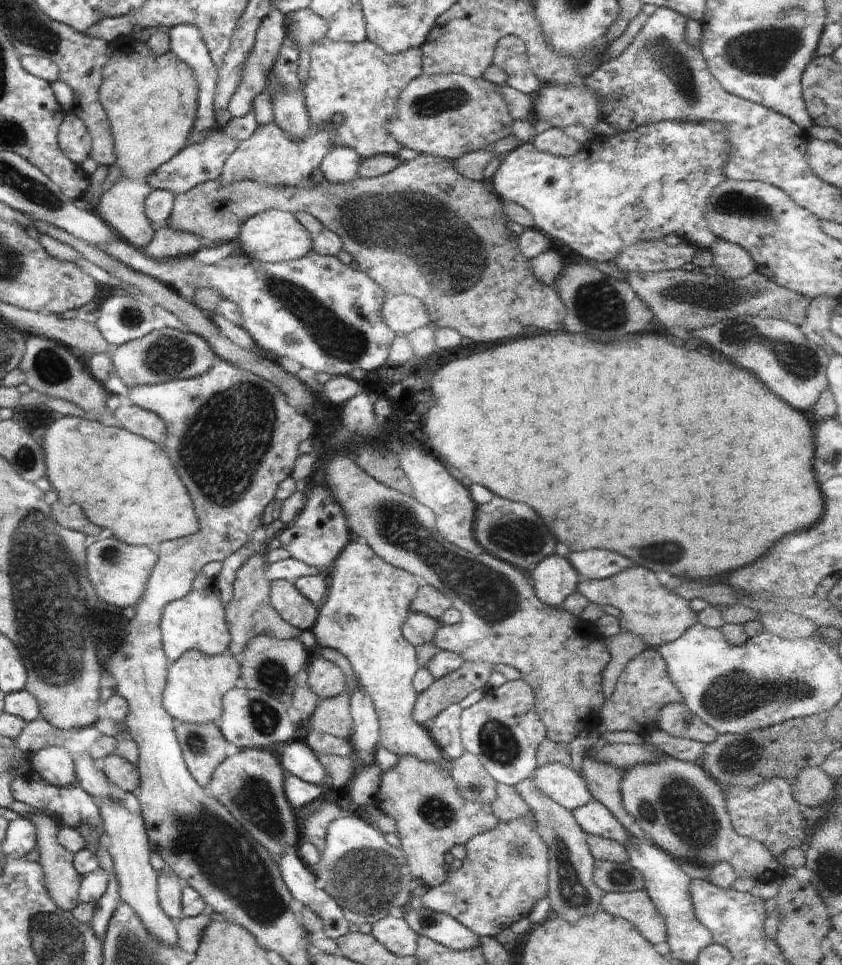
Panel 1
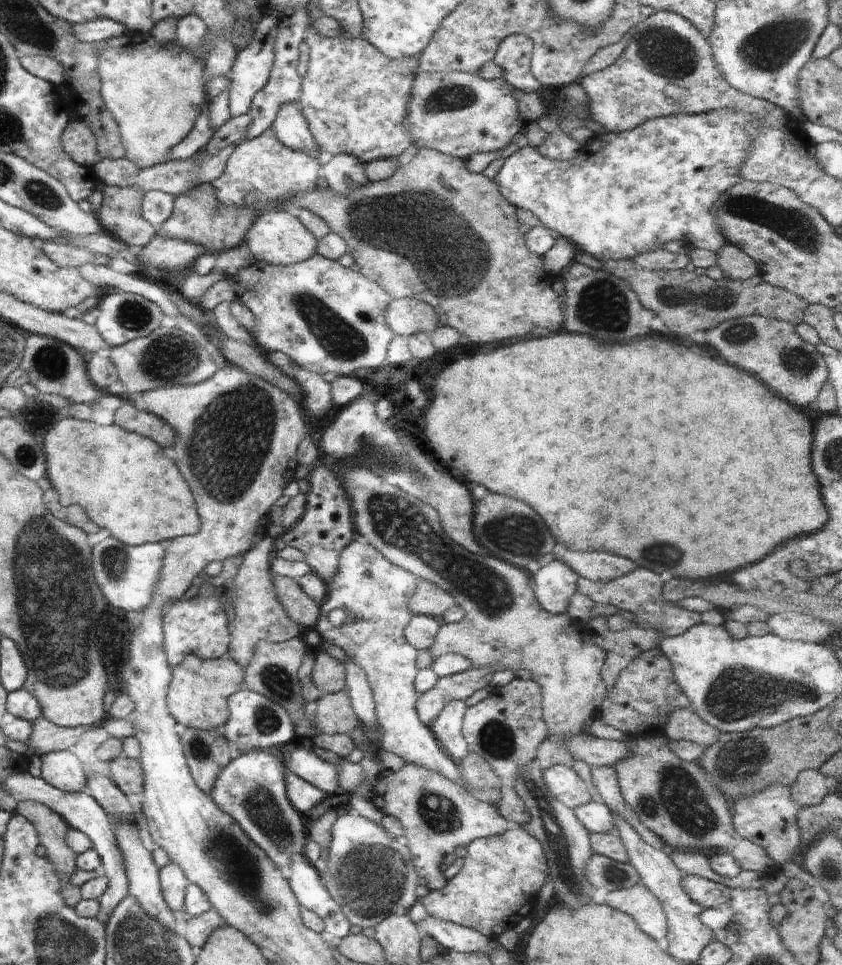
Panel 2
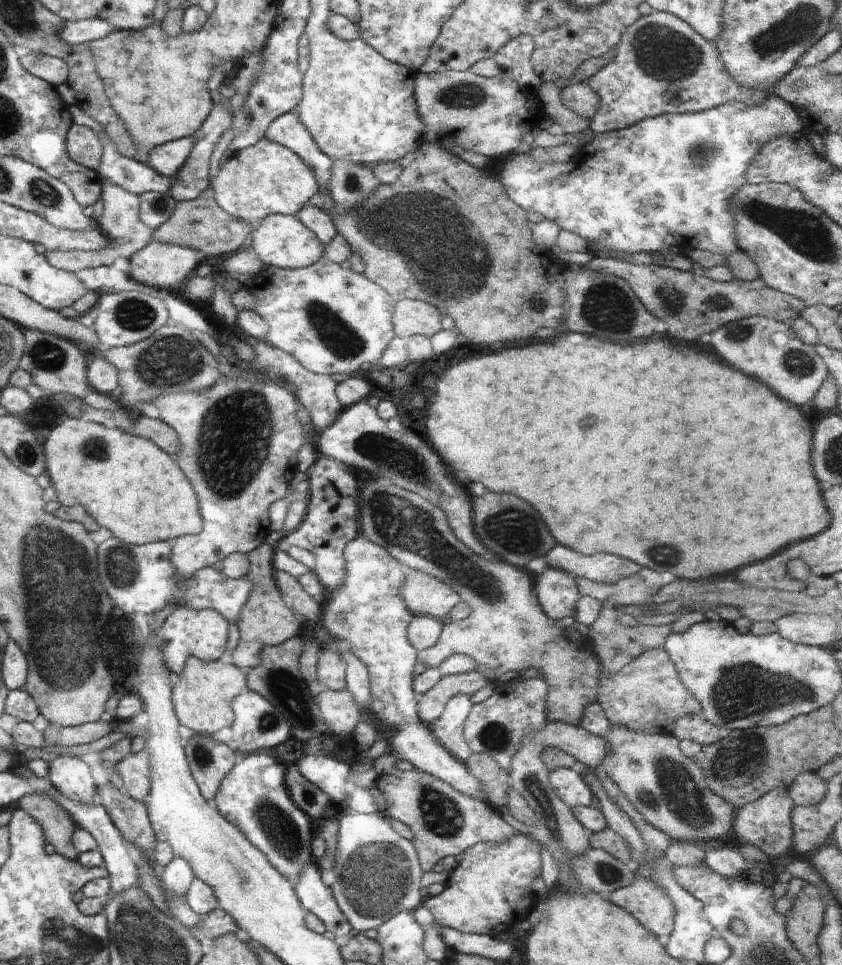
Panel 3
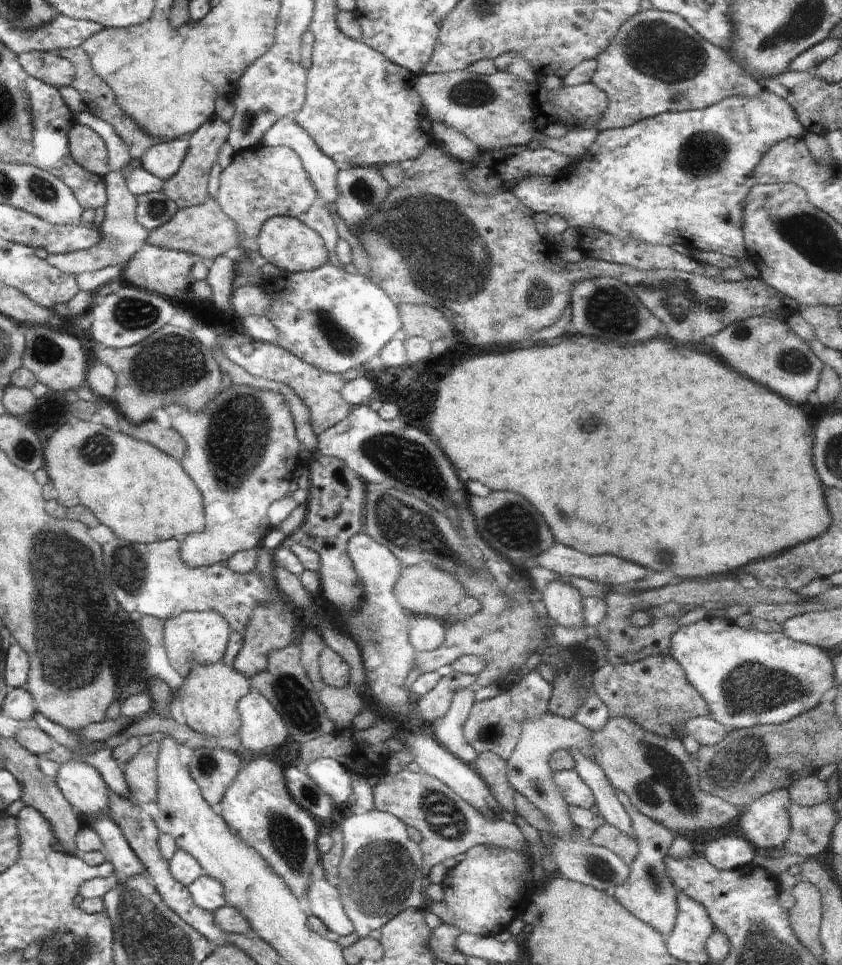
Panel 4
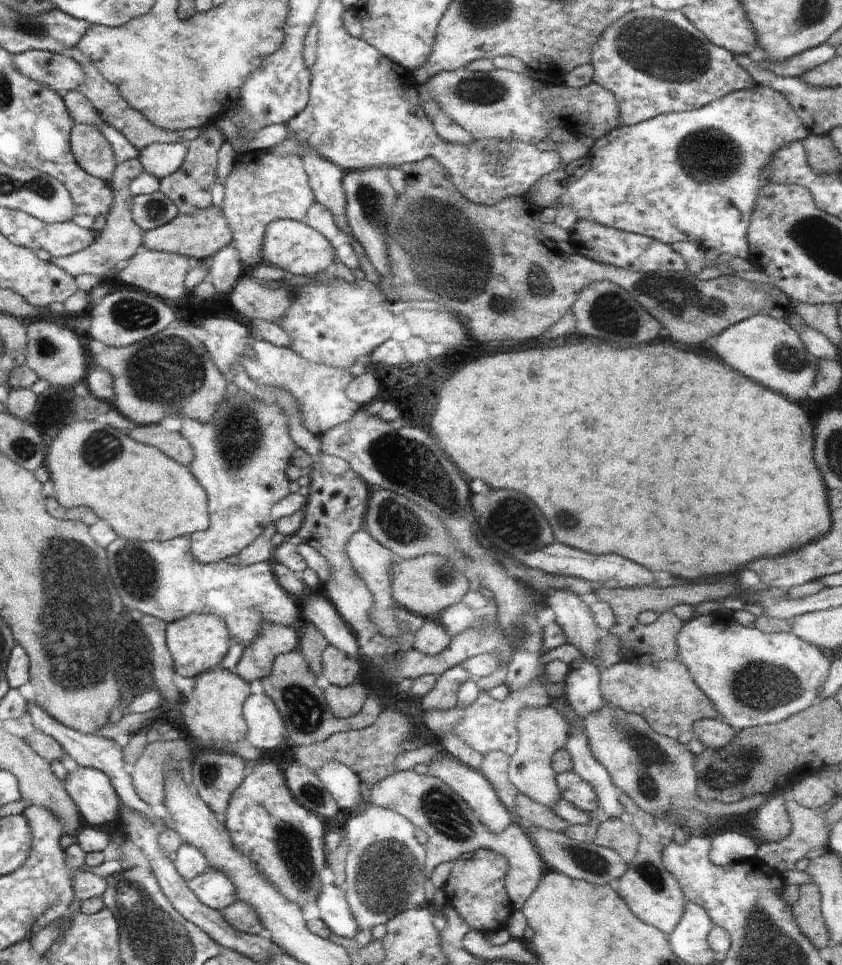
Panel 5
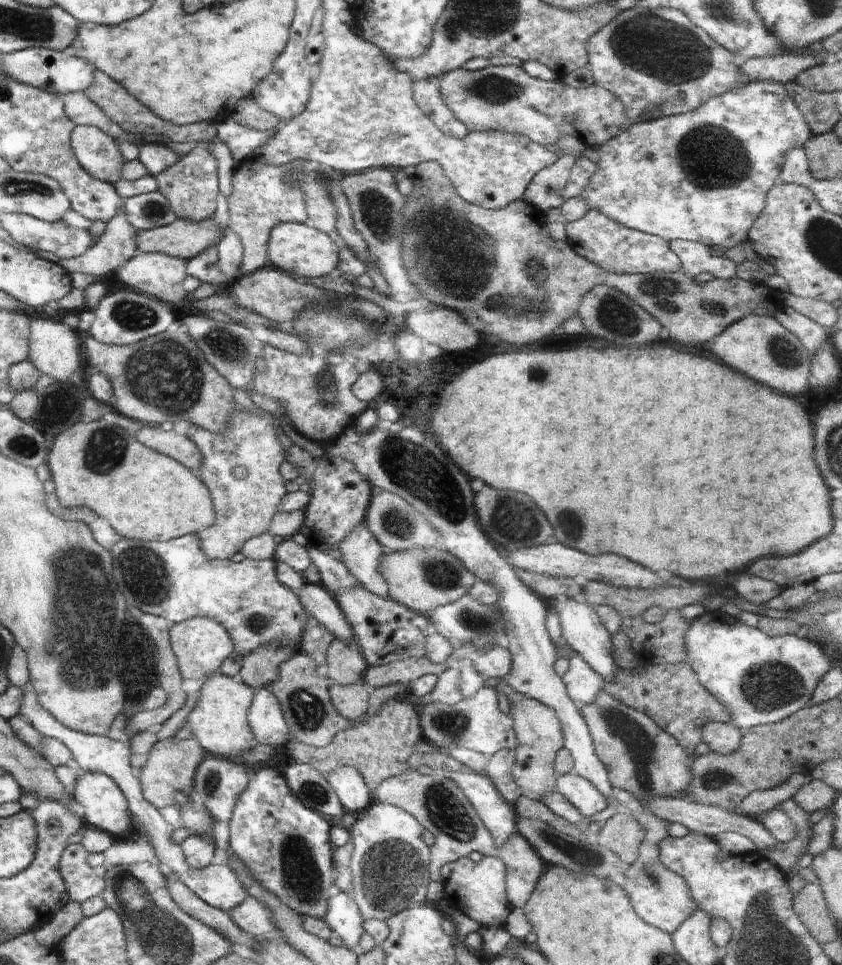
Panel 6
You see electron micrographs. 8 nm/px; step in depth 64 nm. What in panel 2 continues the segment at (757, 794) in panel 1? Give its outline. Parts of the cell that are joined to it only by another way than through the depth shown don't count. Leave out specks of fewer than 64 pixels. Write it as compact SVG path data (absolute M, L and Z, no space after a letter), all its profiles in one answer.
M772 784L752 798L740 798L740 800L729 801L729 803L734 830L744 840L762 846L764 852L780 866L791 860L794 851L802 845L802 836L800 836L800 828L796 824L799 807L791 799L789 786Z

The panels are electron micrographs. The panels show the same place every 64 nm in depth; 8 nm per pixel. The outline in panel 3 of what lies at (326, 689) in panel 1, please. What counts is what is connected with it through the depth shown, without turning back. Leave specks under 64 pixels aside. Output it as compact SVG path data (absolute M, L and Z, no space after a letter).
M324 646L318 657L316 676L330 690L344 690L346 666L339 654L330 647Z

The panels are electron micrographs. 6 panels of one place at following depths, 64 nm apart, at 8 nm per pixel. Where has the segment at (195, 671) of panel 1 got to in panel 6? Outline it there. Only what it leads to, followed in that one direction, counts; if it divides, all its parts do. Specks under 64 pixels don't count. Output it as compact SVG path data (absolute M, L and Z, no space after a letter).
M216 673L204 680L200 688L198 704L190 710L186 723L207 754L232 758L234 764L244 762L244 756L246 756L244 750L246 748L250 750L258 744L248 722L248 710L250 710L254 694L256 694L255 689L234 680L234 677L230 678Z

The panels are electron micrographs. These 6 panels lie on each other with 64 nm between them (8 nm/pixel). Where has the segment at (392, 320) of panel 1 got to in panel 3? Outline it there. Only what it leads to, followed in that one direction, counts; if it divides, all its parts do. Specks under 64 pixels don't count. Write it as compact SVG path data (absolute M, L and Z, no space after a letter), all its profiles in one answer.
M400 300L394 310L394 330L398 336L434 336L440 330L440 320L440 312L434 306L418 300Z

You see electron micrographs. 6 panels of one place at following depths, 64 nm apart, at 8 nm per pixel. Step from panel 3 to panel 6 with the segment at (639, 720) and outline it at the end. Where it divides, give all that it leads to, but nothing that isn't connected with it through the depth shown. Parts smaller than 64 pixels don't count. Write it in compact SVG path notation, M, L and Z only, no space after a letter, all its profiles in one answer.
M688 663L648 665L640 677L620 669L618 678L610 684L604 683L604 687L626 706L645 712L660 730L673 736L691 755L702 740L700 732L704 724L729 723L732 720L726 706L698 682L696 672Z

